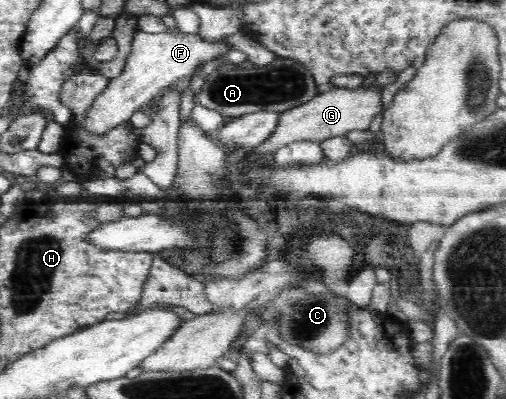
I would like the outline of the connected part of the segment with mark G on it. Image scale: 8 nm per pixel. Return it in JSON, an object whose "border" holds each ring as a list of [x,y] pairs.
{"border":[[[335,87],[313,97],[309,102],[290,108],[279,116],[279,124],[267,140],[264,140],[252,151],[253,156],[274,156],[279,148],[297,140],[322,141],[335,136],[343,136],[352,130],[367,131],[372,119],[383,110],[379,90],[347,89]]]}

